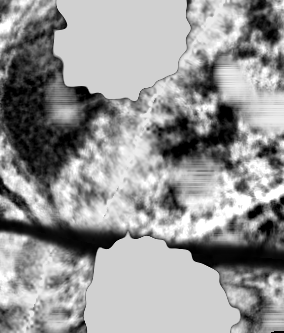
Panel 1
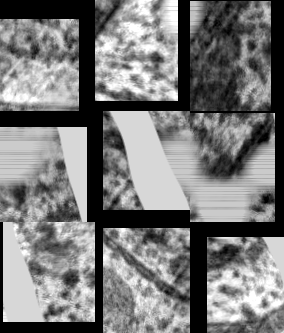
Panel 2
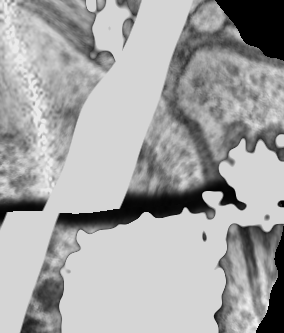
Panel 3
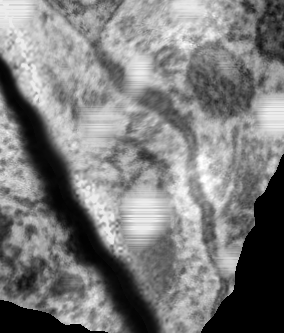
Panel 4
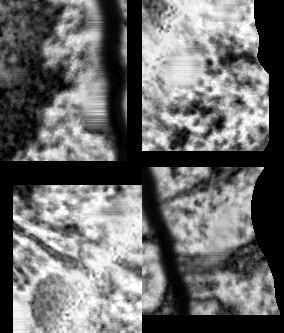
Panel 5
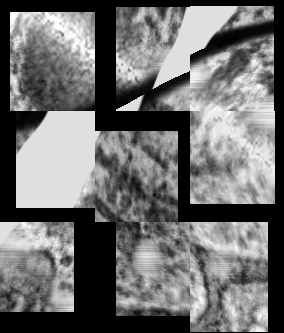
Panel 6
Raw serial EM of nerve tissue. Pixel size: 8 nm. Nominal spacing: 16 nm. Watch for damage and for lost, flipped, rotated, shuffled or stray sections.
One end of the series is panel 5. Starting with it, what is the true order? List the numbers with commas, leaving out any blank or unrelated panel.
5, 3, 4, 1, 6, 2

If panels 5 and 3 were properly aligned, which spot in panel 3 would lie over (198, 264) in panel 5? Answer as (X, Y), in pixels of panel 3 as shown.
(60, 20)

